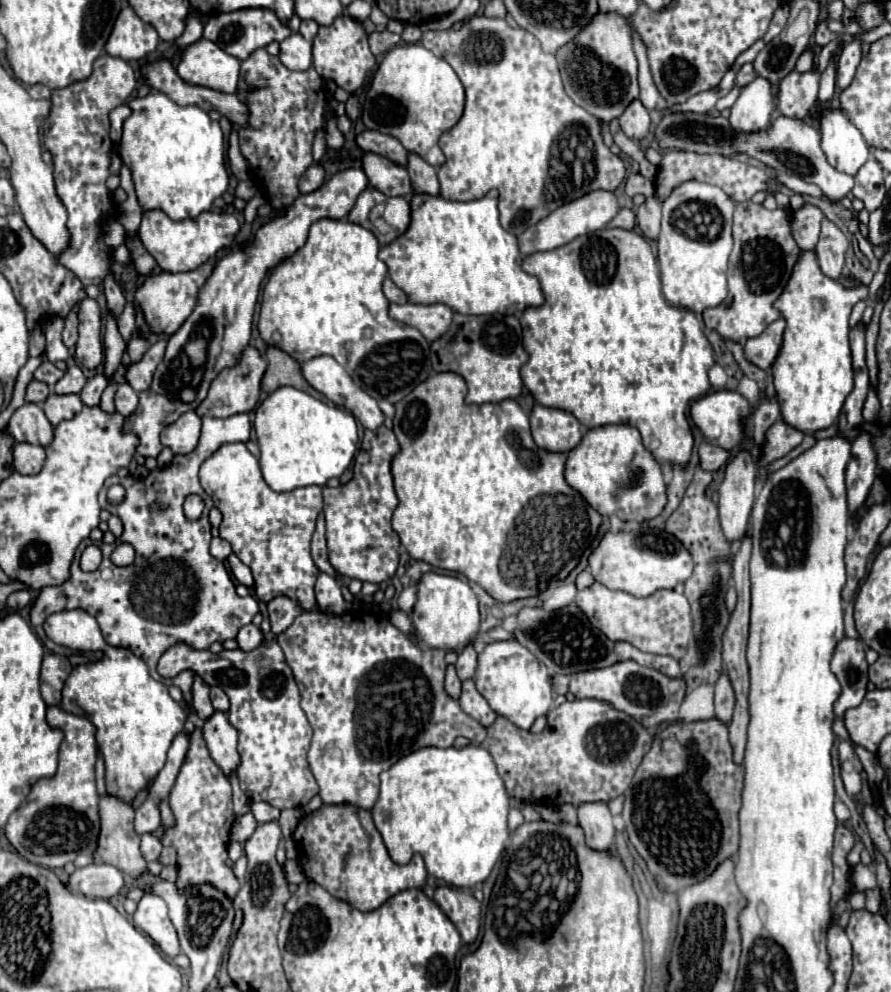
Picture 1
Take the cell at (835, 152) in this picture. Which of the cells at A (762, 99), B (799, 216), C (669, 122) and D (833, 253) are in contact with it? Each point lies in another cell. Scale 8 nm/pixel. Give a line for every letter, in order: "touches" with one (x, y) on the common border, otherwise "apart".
A: apart
B: apart
C: touches (826, 155)
D: apart

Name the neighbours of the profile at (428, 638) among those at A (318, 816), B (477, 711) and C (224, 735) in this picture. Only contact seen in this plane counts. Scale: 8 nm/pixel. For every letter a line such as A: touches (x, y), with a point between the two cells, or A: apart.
A: apart
B: apart
C: apart

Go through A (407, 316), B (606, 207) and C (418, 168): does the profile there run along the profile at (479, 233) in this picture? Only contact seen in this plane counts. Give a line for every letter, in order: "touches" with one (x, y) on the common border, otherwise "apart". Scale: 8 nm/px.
A: touches (432, 303)
B: touches (518, 246)
C: touches (427, 193)

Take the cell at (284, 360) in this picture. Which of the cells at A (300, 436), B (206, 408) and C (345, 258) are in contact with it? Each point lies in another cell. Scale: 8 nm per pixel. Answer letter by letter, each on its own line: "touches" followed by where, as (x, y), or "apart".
A: touches (290, 386)
B: touches (264, 371)
C: touches (284, 352)

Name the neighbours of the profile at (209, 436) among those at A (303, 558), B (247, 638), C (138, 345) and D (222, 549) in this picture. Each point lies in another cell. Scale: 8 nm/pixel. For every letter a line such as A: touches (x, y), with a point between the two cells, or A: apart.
A: touches (210, 457)
B: touches (241, 627)
C: apart
D: touches (212, 554)

